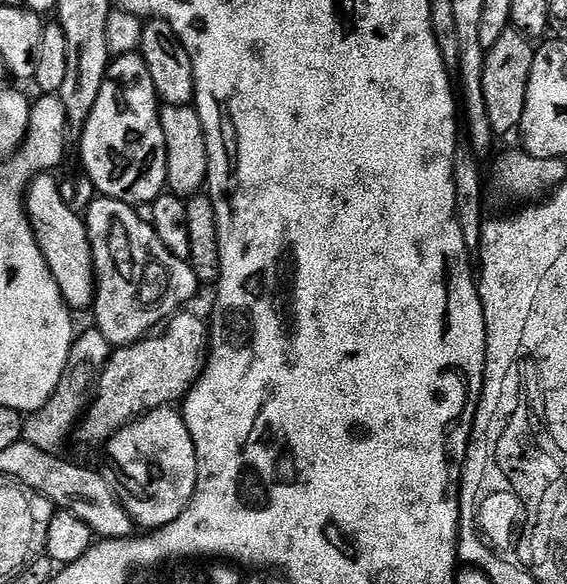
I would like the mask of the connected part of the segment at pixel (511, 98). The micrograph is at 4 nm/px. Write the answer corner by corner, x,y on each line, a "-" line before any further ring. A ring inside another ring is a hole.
518,31
503,33
495,45
485,52
483,69
483,101
487,101
487,121
491,121
494,136
509,135
520,128
523,109
527,105
527,85
531,77
534,44

